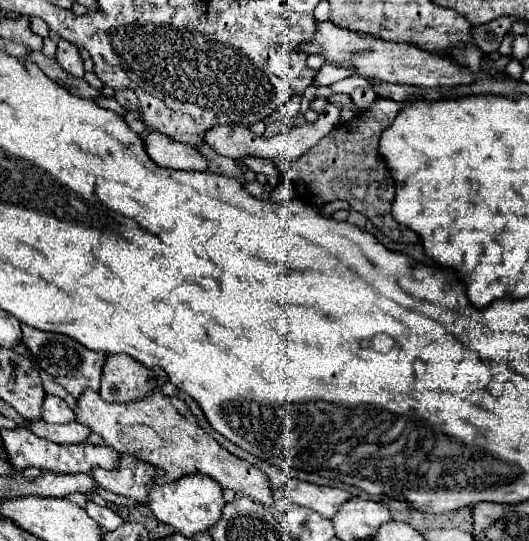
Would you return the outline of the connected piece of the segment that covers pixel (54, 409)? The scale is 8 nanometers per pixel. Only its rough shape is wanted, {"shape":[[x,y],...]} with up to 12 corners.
{"shape":[[45,399],[43,419],[47,423],[69,423],[73,411],[63,399]]}

